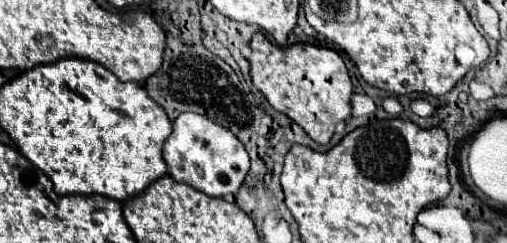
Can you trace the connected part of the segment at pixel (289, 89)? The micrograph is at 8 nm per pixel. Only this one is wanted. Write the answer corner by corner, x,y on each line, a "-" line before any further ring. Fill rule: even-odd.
262,32
254,34
250,42
250,76
252,84
266,96
266,100
298,126
318,144
328,144
334,126
350,116
352,82
344,60
330,48
310,42
298,42
288,48
278,48

